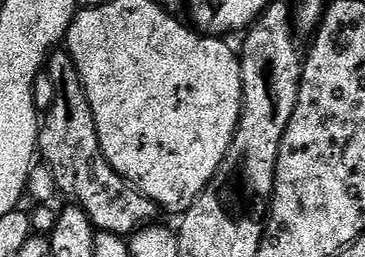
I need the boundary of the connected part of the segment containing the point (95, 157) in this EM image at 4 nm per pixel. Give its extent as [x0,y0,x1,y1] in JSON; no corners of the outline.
[38,51,158,238]

